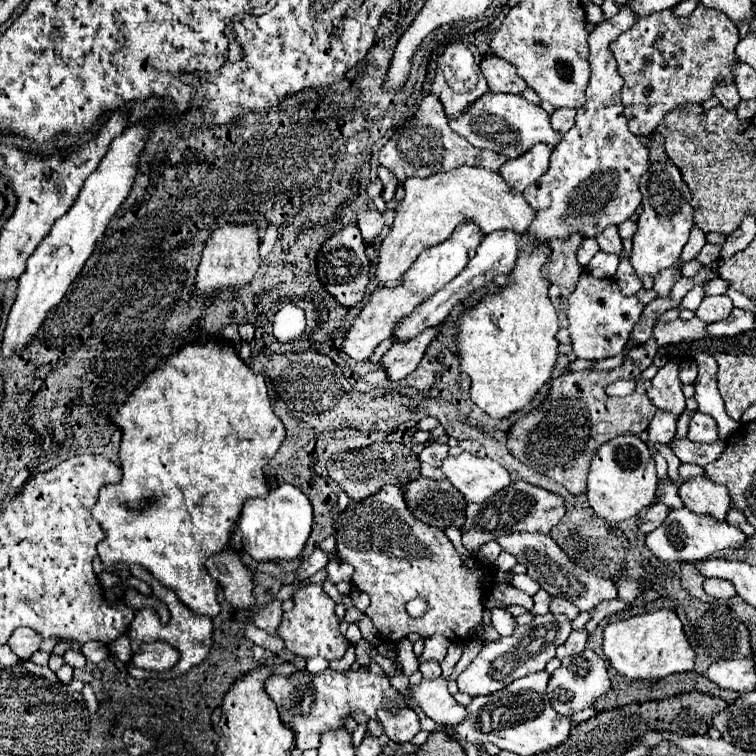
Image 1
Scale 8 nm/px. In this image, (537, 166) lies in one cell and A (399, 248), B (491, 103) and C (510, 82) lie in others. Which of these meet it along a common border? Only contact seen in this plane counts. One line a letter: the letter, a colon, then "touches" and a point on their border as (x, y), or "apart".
A: touches (507, 184)
B: touches (532, 147)
C: apart

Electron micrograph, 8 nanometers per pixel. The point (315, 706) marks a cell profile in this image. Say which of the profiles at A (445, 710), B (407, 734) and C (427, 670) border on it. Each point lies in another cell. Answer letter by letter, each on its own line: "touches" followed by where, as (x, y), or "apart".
A: touches (403, 699)
B: touches (380, 709)
C: apart

